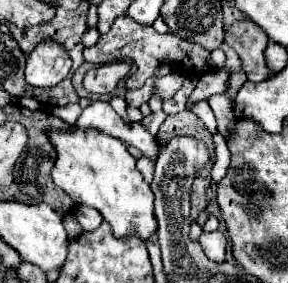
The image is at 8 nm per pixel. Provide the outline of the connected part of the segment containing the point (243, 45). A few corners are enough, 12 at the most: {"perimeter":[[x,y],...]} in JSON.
{"perimeter":[[250,20],[234,22],[224,42],[238,52],[248,80],[268,78],[268,38]]}

